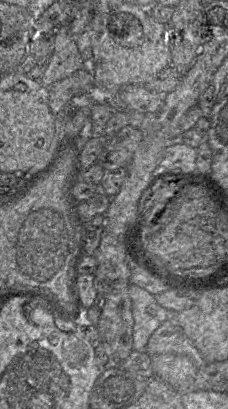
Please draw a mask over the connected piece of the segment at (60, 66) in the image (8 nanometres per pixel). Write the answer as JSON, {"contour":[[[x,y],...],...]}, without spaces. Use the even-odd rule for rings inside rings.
{"contour":[[[68,25],[55,30],[54,53],[40,82],[45,87],[70,77],[75,72],[86,68],[73,35]]]}

